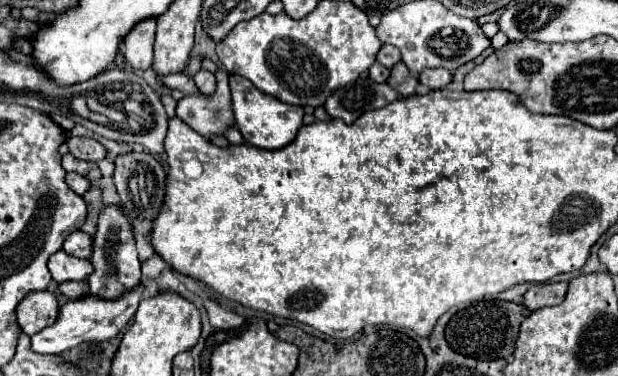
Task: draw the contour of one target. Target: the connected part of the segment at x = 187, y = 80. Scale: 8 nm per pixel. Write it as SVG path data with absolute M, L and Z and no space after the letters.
M188 74L164 76L160 82L162 82L164 86L168 86L168 88L172 88L172 90L180 90L180 92L184 92L184 94L202 94L202 92L198 90L198 86L194 86L194 82L192 82L192 78L190 78Z

